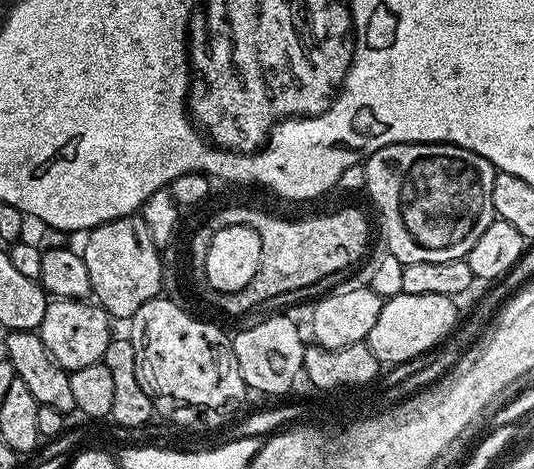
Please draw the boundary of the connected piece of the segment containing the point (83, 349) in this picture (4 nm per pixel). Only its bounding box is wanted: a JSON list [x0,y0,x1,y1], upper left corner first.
[39,299,111,371]

